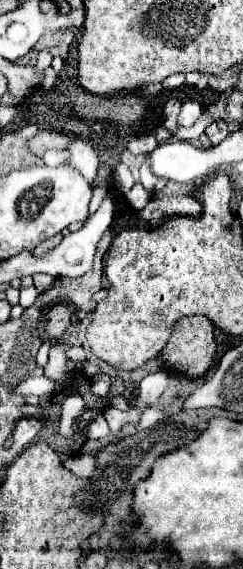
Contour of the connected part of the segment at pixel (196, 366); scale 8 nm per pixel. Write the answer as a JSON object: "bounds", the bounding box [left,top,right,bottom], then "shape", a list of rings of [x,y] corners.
{"bounds":[162,316,214,377],"shape":[[[204,316],[183,317],[162,349],[162,361],[186,377],[202,377],[214,362],[214,325]]]}

